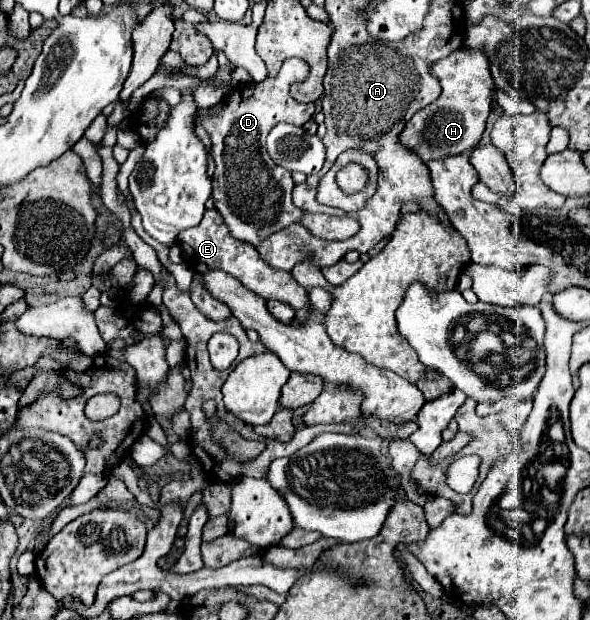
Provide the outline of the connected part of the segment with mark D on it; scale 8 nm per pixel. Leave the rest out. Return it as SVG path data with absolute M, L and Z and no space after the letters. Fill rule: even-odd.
M289 58L275 78L267 78L261 84L249 82L247 86L235 88L221 106L219 114L209 116L207 110L199 110L197 118L211 138L211 156L215 160L213 174L213 200L215 208L221 212L231 234L243 242L259 244L269 234L283 230L289 224L301 222L311 234L325 240L343 240L359 230L359 222L353 218L331 218L331 216L311 216L299 210L291 202L293 178L291 170L277 166L267 154L265 138L269 130L279 122L291 122L303 126L313 118L313 104L299 104L291 100L289 86L299 78L307 78L309 66L299 58Z

